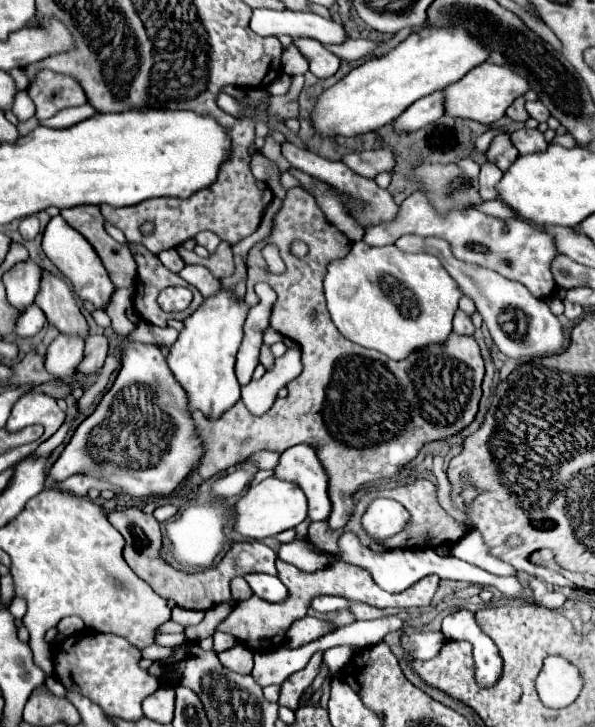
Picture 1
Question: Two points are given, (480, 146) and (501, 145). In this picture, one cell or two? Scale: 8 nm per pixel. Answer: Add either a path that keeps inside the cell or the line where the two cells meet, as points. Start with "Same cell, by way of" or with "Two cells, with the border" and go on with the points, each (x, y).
Two cells, with the border (485, 154), (486, 151), (488, 151), (488, 149), (490, 148), (490, 143), (492, 143), (492, 139), (494, 139), (496, 135), (506, 133)

